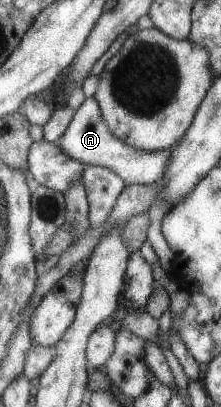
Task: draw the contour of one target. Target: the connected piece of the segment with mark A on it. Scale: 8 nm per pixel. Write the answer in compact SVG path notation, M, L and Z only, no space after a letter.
M85 98L76 110L66 133L56 142L71 158L85 164L102 166L115 171L127 185L154 184L167 173L177 145L158 151L146 151L121 140L109 127L103 116L100 101Z

